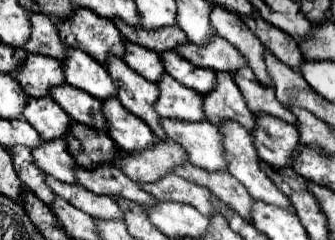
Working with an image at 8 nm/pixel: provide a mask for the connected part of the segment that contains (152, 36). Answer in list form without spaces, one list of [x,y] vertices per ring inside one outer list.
[[[112,19],[116,23],[116,27],[120,29],[120,33],[132,41],[132,43],[138,43],[146,49],[152,49],[156,53],[162,53],[162,51],[168,51],[168,49],[176,49],[176,45],[180,43],[186,43],[186,35],[180,31],[178,25],[172,25],[172,27],[160,27],[160,29],[154,29],[154,31],[146,31],[144,27],[134,27],[134,25],[128,25],[124,23],[122,19]]]

